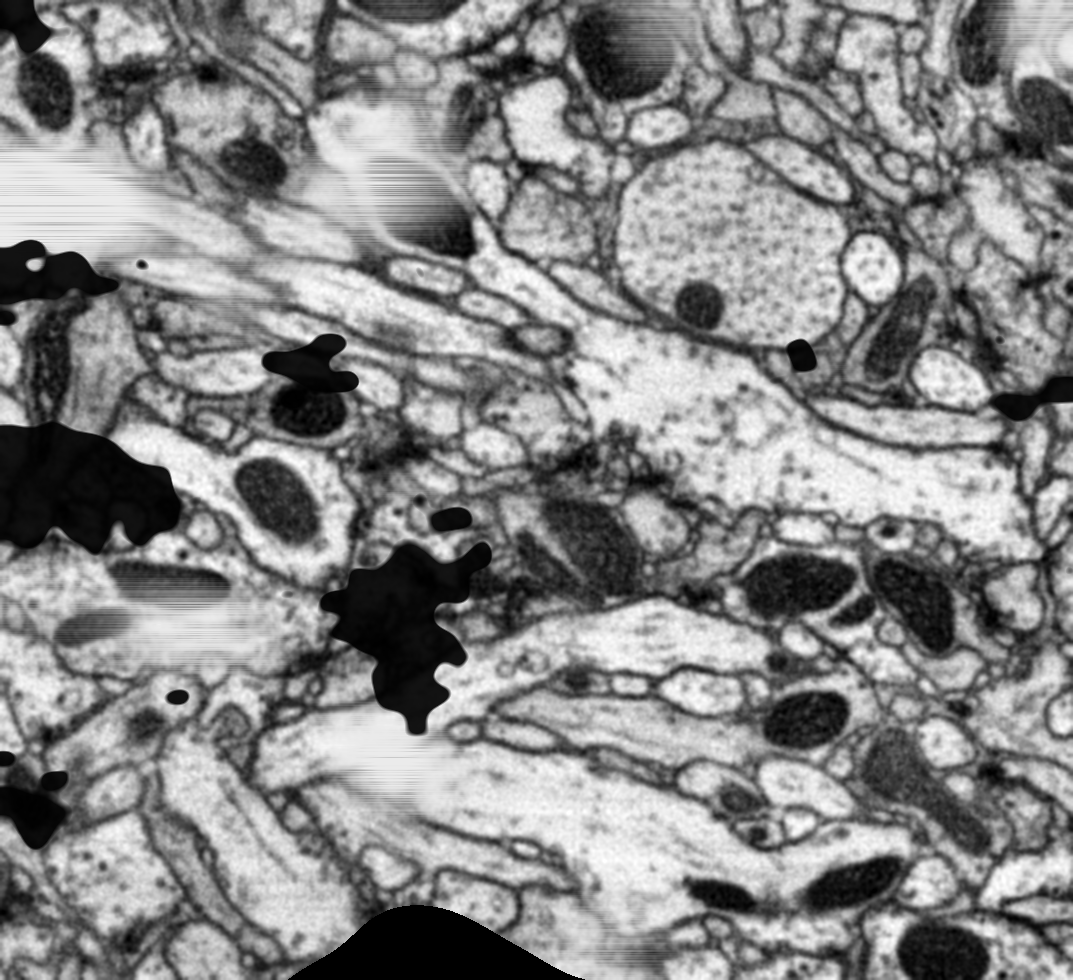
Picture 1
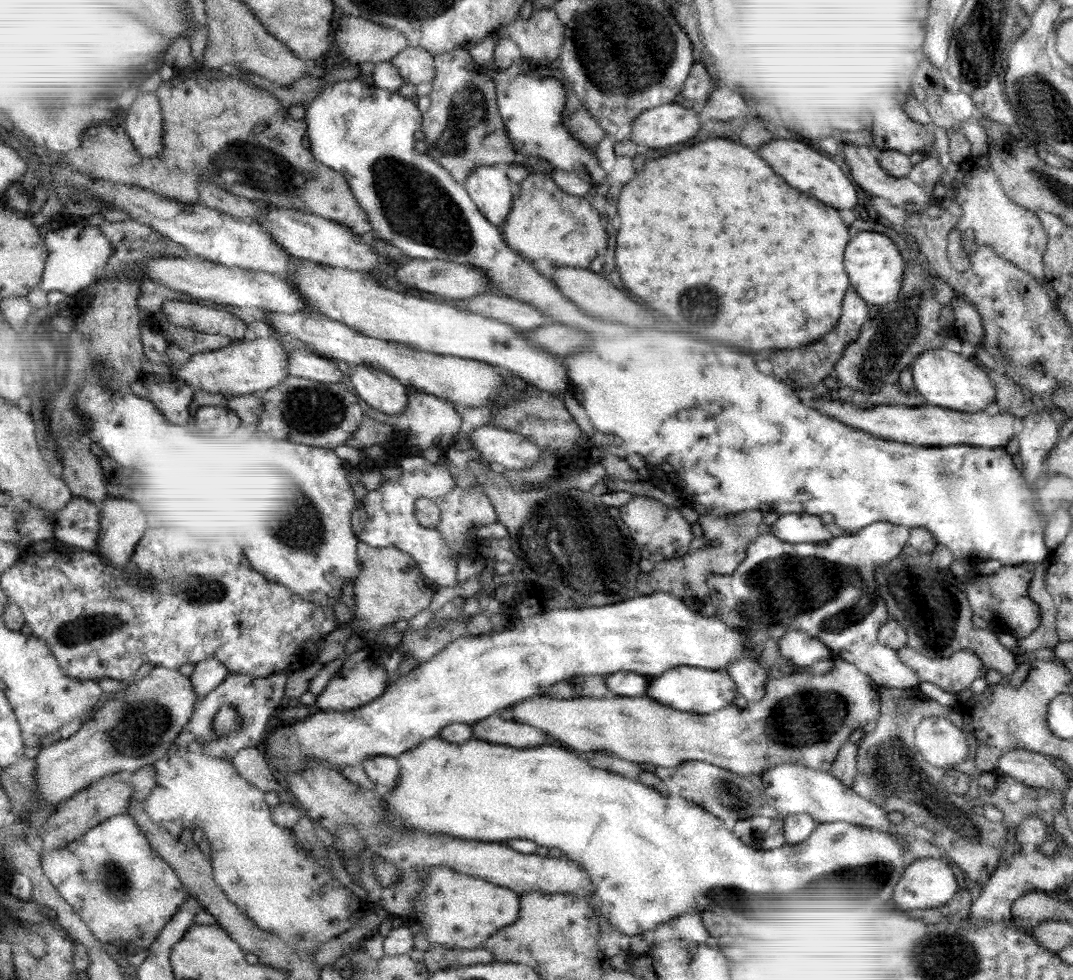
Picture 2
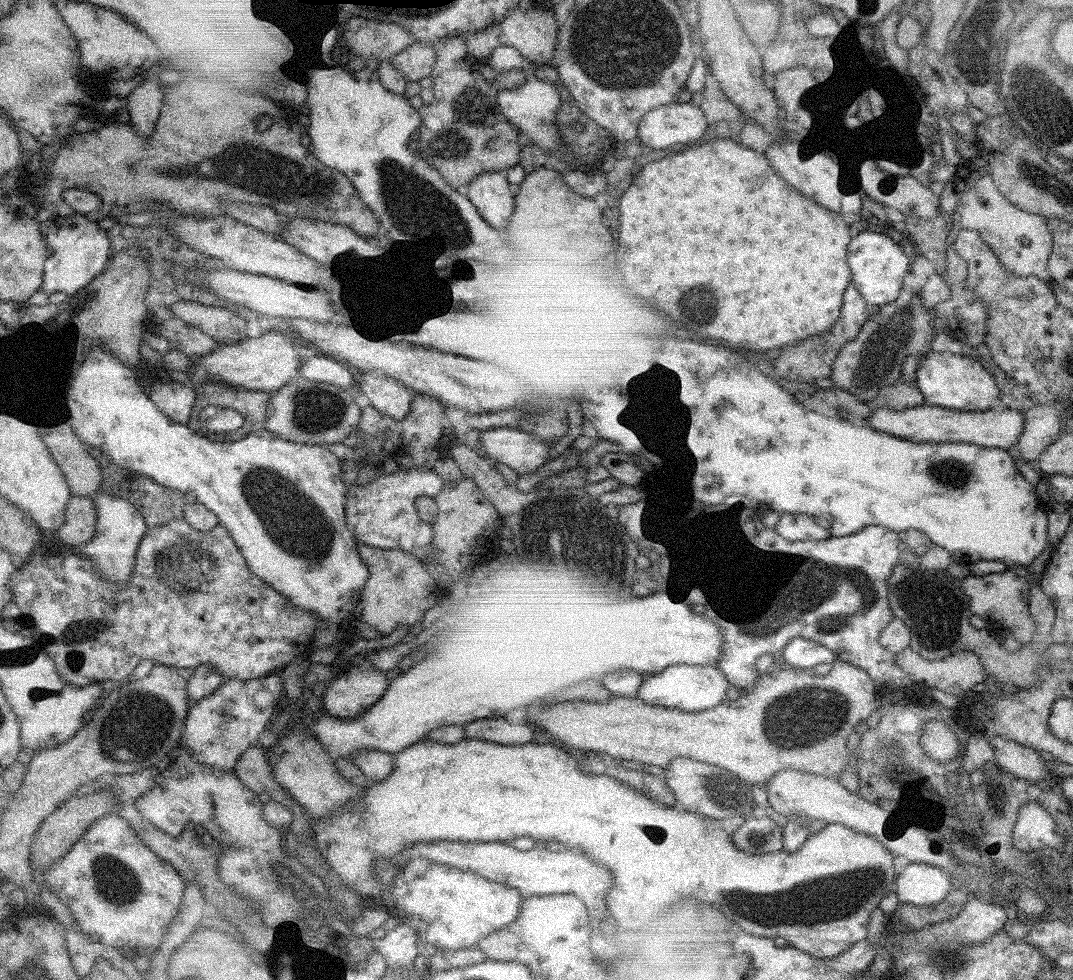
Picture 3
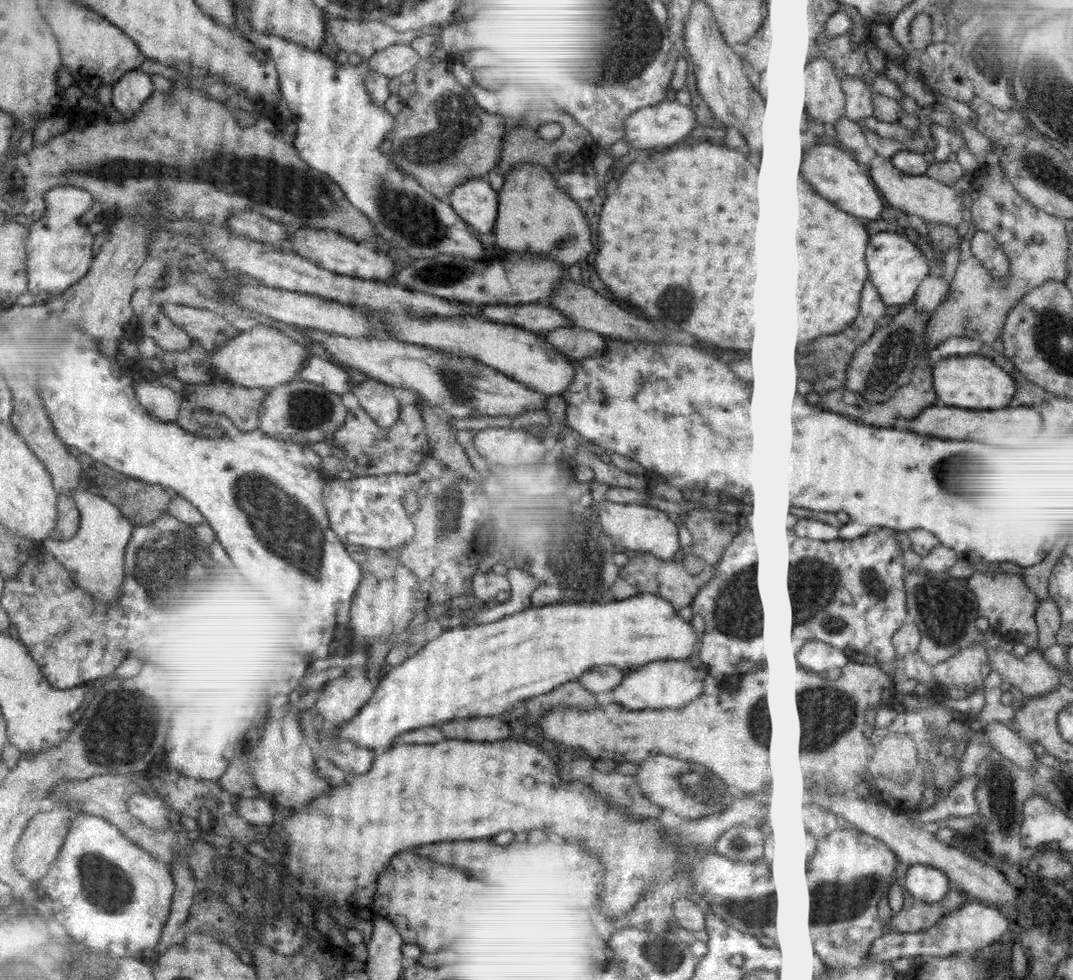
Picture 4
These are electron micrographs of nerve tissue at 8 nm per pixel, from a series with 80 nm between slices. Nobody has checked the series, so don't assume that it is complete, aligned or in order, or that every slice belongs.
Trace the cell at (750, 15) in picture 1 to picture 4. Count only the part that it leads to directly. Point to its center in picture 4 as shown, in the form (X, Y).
(738, 18)

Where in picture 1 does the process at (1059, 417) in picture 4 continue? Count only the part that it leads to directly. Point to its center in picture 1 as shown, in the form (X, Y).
(1035, 438)

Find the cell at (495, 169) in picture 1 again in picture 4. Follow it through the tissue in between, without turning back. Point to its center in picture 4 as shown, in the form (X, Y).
(477, 201)

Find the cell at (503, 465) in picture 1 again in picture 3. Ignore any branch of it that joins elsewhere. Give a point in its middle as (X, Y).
(523, 452)

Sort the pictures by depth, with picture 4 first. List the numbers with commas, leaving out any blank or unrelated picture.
4, 3, 2, 1

